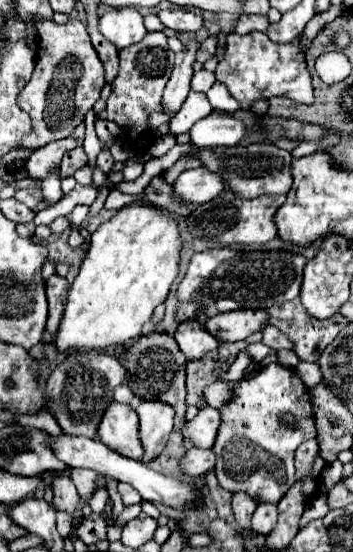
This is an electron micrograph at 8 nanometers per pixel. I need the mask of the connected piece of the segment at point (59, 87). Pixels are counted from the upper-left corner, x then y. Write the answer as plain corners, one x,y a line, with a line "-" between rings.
69,19
65,25
57,25
55,21
43,21
37,25
39,45
35,57
35,71
29,83
17,97
17,103
23,111
31,115
33,133
23,141
23,147
39,149
53,139
69,137
77,125
85,121
89,109
93,109
99,99
103,79
103,63
97,51
91,45
87,27
79,19

